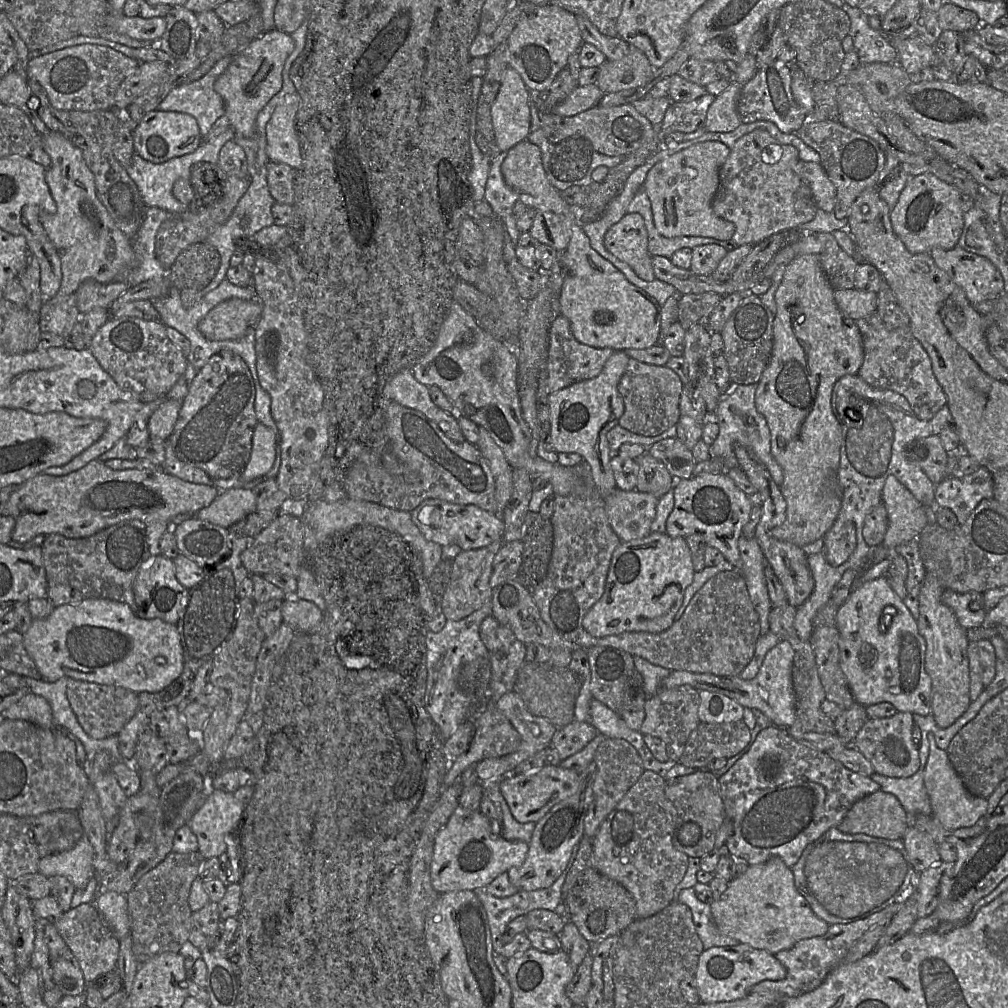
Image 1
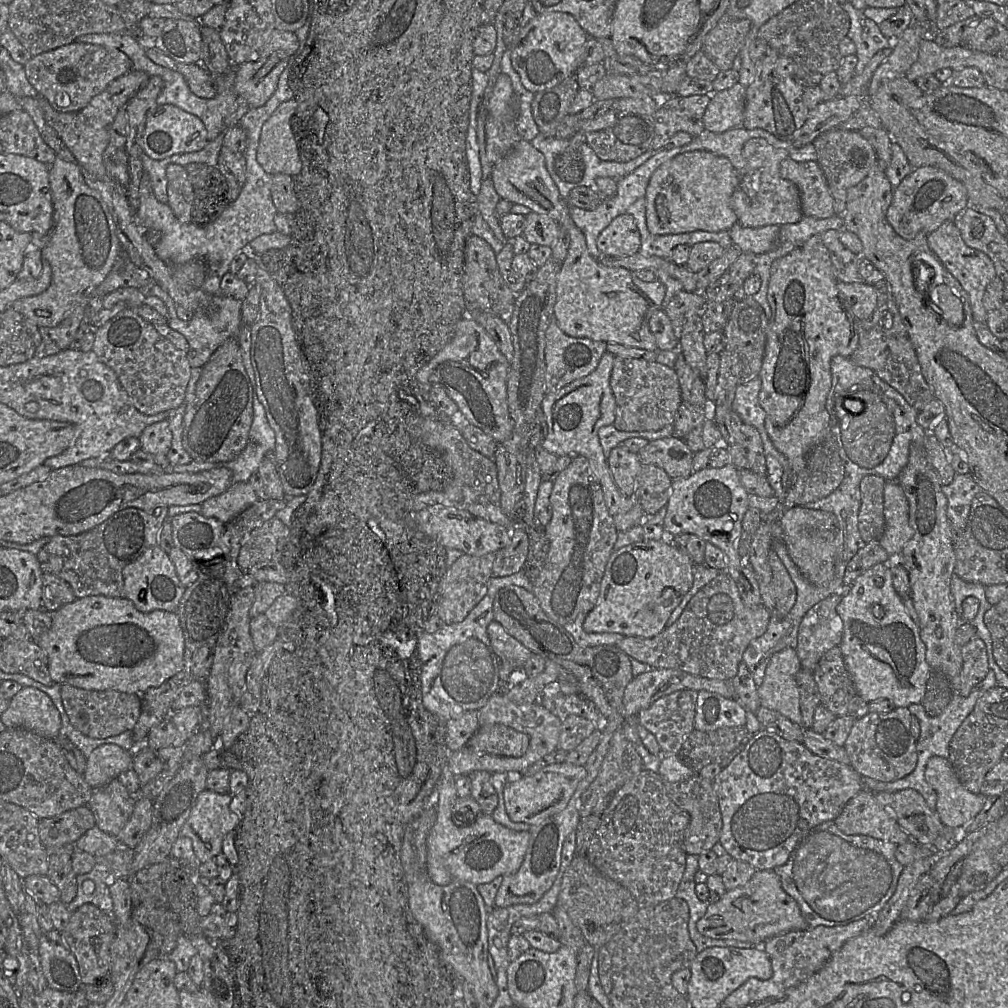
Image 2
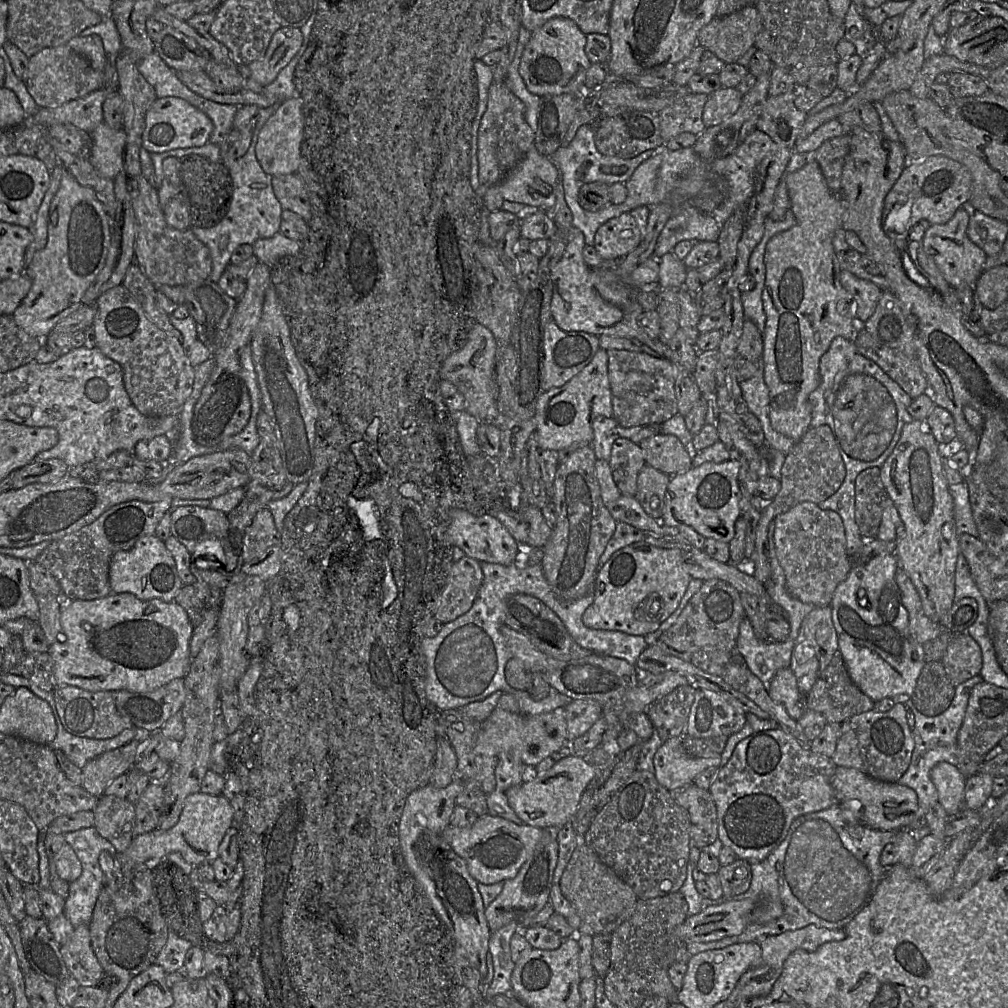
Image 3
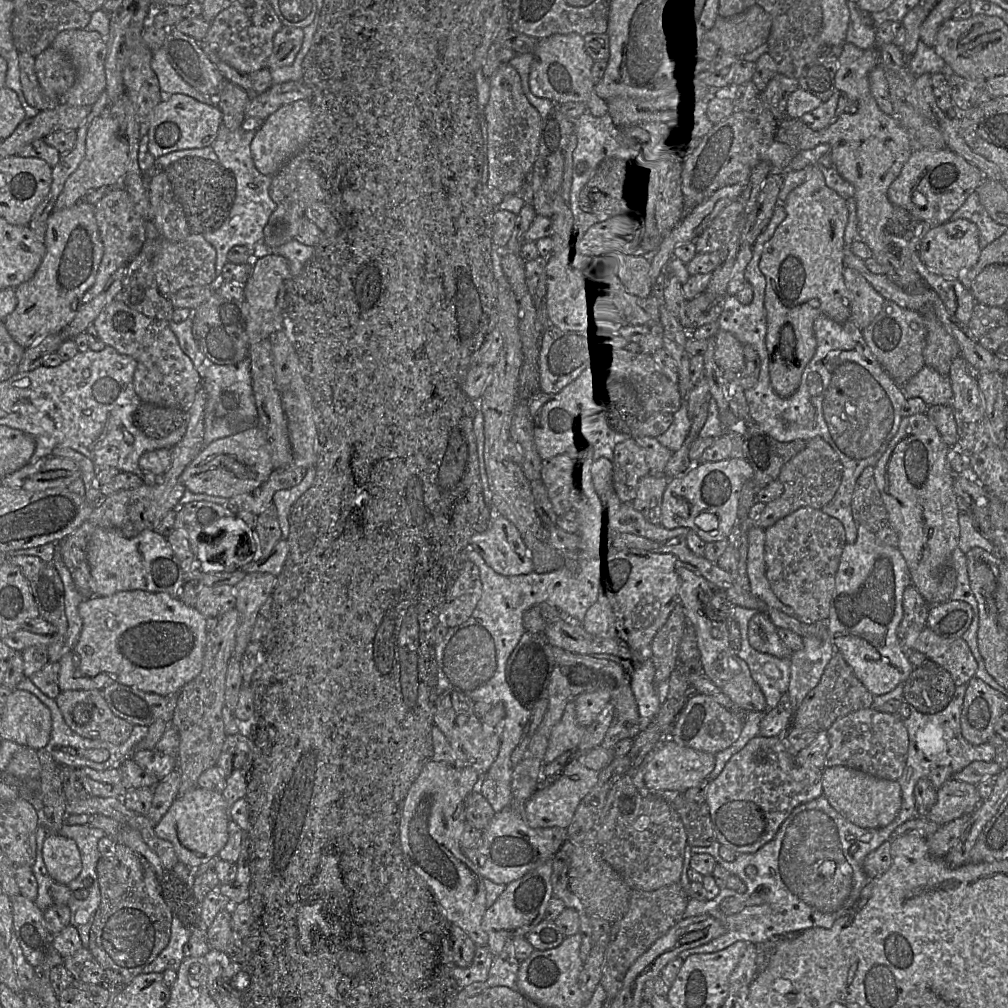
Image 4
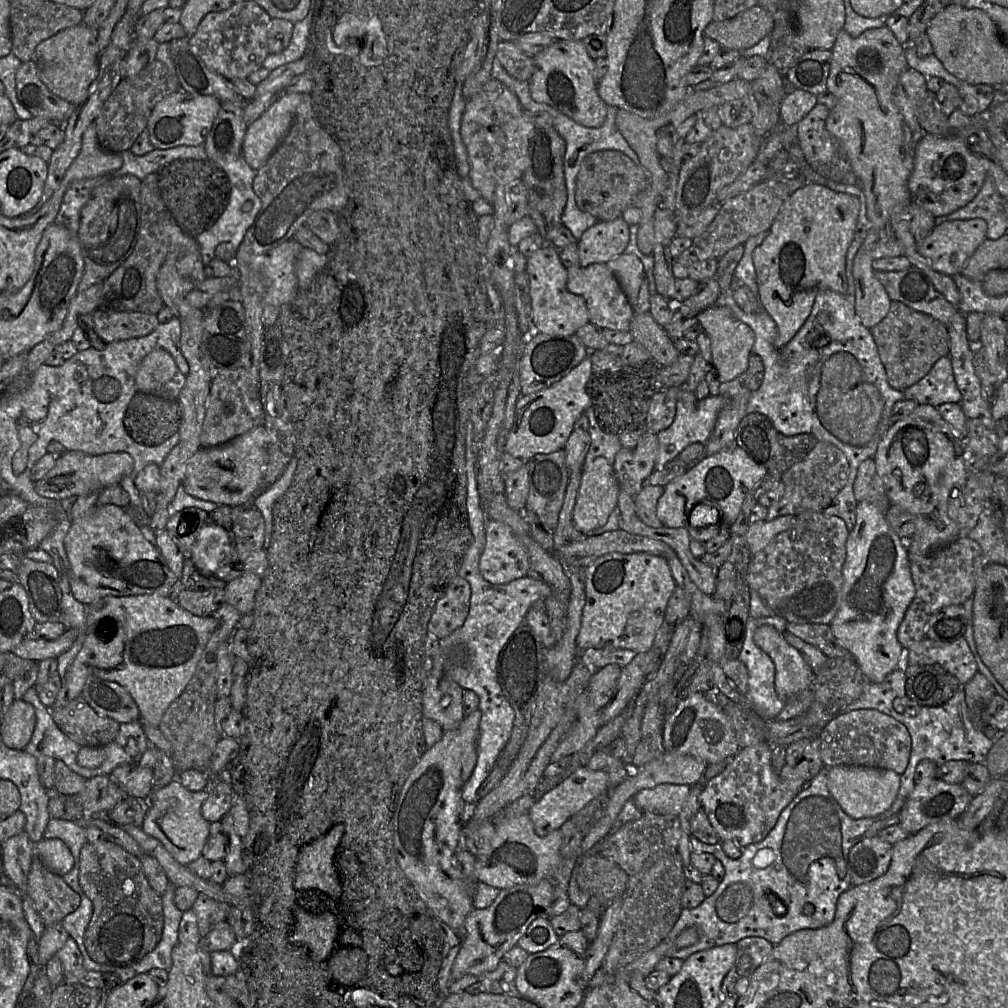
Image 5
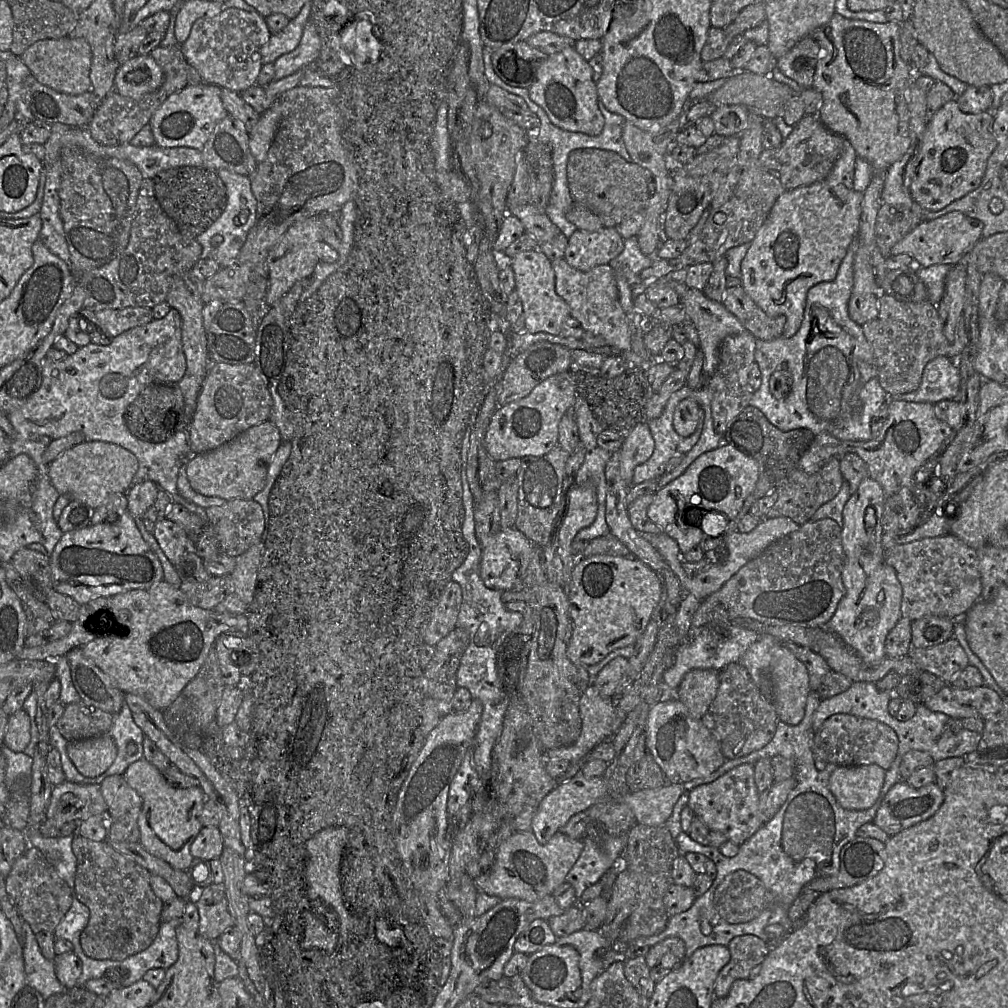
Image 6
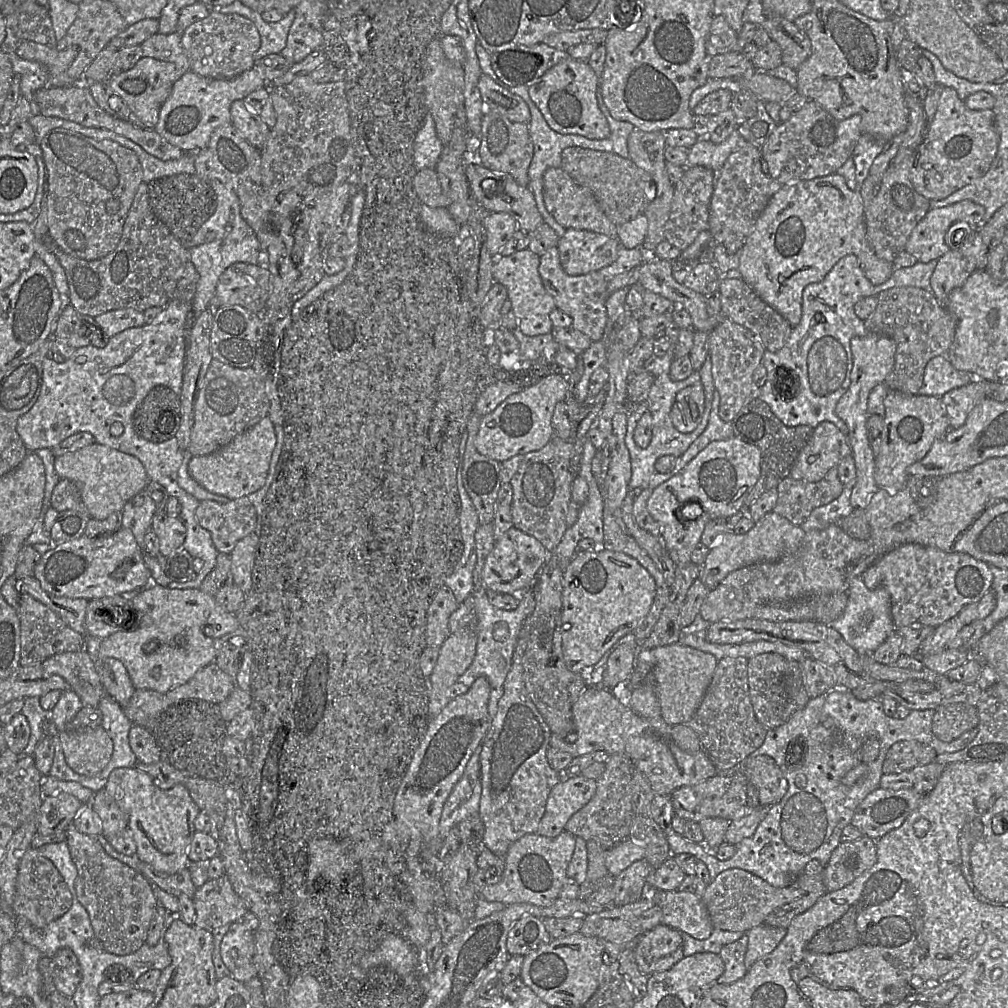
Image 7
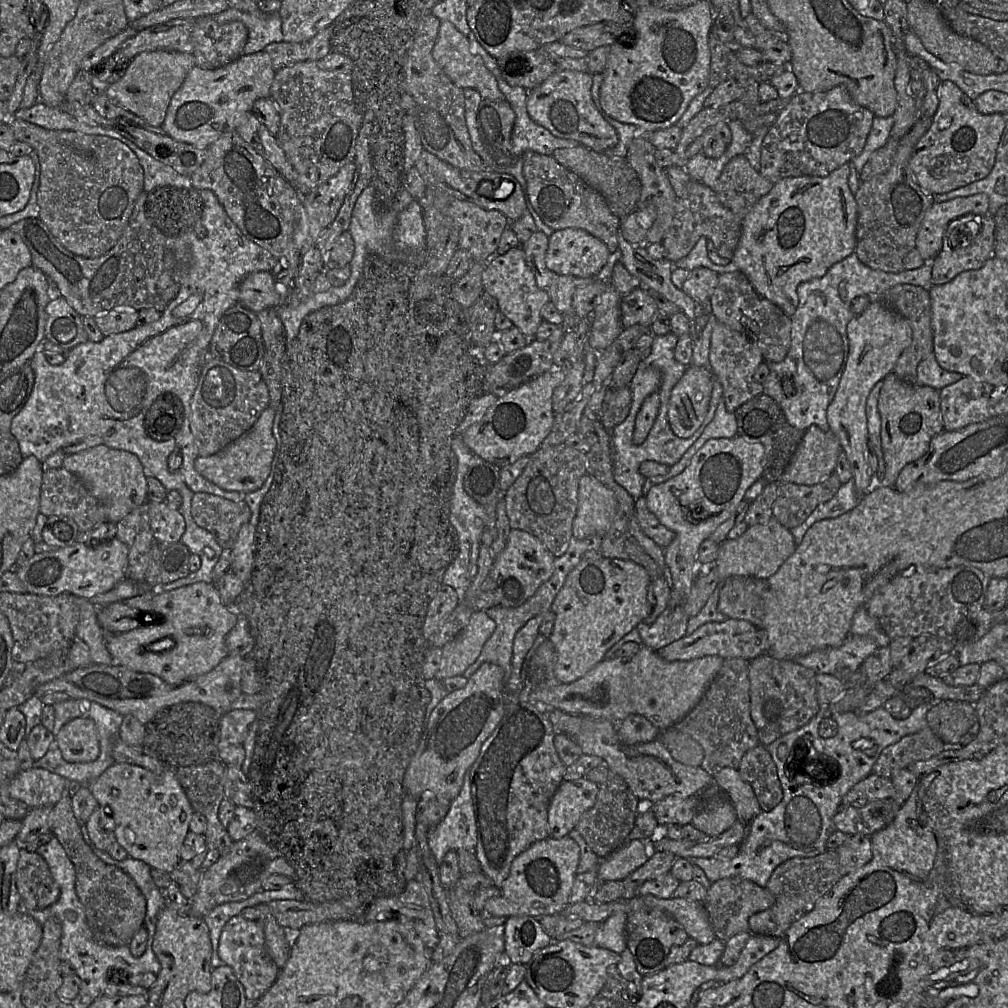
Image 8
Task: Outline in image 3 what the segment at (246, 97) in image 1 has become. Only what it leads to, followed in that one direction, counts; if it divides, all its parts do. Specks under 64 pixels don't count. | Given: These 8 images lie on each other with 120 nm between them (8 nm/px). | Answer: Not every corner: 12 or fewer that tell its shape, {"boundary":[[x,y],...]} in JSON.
{"boundary":[[280,27],[264,57],[240,69],[266,87],[301,43],[299,28]]}

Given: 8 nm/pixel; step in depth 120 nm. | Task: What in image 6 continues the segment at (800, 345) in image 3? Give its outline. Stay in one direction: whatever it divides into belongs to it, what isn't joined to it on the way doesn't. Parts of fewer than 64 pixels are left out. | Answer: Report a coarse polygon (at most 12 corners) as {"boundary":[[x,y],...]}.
{"boundary":[[826,179],[786,189],[741,262],[782,337],[833,281],[863,194]]}

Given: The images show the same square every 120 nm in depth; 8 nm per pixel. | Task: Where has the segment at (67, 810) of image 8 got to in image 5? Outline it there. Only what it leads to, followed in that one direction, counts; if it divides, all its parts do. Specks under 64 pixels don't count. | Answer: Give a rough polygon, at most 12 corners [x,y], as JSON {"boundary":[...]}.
{"boundary":[[108,840],[80,851],[91,960],[126,969],[155,949],[162,896]]}

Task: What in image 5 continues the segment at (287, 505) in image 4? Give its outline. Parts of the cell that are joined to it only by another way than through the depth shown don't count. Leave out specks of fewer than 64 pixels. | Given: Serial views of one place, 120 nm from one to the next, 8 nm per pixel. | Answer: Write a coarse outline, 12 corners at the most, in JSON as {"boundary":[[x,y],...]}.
{"boundary":[[296,452],[283,475],[251,503],[263,515],[267,549],[272,536],[272,507],[286,491],[297,467]]}

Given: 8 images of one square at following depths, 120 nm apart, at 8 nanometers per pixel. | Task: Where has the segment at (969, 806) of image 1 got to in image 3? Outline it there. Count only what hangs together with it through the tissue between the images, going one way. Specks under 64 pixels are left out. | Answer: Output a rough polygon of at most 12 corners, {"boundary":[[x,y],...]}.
{"boundary":[[948,762],[930,771],[949,816],[964,810],[966,779]]}

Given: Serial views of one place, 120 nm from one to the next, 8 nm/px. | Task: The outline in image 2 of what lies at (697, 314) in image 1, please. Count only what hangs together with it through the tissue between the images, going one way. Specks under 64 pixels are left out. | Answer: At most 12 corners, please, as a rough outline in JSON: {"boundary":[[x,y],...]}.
{"boundary":[[681,290],[666,305],[680,340],[687,320],[703,315],[702,293]]}

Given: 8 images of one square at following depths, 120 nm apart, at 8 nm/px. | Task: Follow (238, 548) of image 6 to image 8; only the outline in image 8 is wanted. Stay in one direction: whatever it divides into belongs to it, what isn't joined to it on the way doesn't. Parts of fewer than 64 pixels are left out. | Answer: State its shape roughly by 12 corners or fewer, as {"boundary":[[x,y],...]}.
{"boundary":[[194,493],[194,522],[232,549],[251,512],[244,500]]}

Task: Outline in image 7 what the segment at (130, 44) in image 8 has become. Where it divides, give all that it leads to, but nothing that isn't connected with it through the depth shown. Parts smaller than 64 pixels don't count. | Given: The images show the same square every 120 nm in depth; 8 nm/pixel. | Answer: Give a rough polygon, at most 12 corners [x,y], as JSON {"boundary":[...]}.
{"boundary":[[156,33],[143,57],[172,62],[175,81],[190,70],[182,33]]}

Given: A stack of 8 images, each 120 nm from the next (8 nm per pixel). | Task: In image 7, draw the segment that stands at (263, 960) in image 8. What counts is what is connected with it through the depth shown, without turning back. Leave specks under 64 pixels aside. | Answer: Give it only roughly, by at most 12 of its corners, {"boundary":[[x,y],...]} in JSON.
{"boundary":[[234,922],[220,944],[231,976],[247,983],[258,976],[255,932]]}

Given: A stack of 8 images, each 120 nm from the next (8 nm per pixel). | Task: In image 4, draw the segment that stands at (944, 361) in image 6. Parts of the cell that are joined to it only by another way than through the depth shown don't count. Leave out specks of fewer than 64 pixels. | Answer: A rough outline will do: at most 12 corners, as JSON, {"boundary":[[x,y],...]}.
{"boundary":[[925,366],[903,386],[907,399],[949,404],[948,375]]}

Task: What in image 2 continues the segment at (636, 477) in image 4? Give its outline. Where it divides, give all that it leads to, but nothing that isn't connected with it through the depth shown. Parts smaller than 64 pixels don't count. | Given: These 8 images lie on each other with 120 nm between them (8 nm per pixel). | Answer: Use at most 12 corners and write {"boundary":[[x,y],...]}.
{"boundary":[[622,445],[608,464],[620,492],[634,498],[642,466],[638,453]]}

